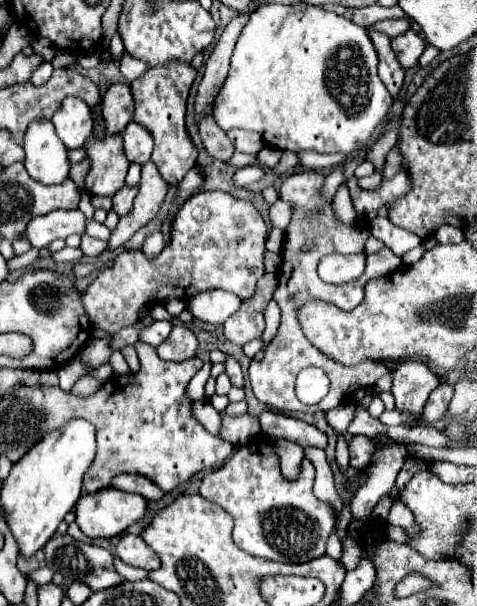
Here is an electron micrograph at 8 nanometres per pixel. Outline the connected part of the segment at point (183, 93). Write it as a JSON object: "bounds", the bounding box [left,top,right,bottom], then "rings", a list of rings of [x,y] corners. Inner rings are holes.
{"bounds":[130,63,198,185],"rings":[[[170,63],[166,67],[152,67],[142,77],[130,83],[132,95],[136,101],[134,121],[148,129],[154,139],[154,151],[150,161],[158,167],[162,179],[168,185],[178,185],[182,177],[196,165],[198,147],[188,135],[186,129],[186,103],[190,87],[196,79],[196,69],[184,63]]]}

